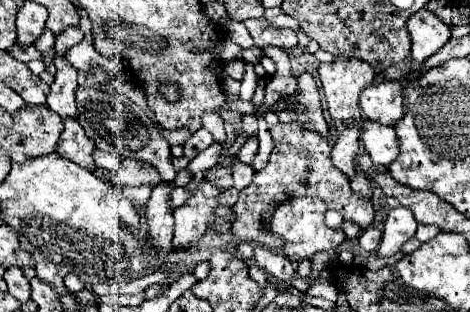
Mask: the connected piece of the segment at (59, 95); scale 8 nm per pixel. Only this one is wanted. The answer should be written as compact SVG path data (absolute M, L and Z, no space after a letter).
M65 53L55 55L53 65L57 67L55 81L47 95L47 107L61 117L75 117L77 103L75 103L75 89L77 89L77 75L79 71L67 61Z

